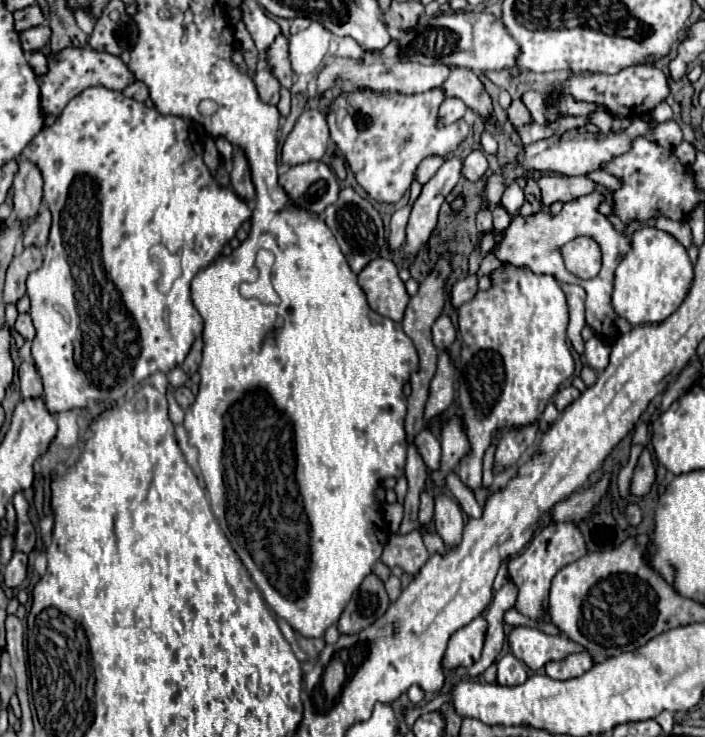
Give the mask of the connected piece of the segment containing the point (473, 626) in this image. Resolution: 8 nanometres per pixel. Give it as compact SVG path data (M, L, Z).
M478 616L470 624L454 632L446 648L446 660L444 660L448 670L458 668L458 666L470 666L480 658L482 648L484 648L486 628L488 628L486 618Z

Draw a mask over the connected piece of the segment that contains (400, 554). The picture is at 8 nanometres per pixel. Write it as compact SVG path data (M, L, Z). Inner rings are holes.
M418 530L408 532L408 534L396 534L390 536L382 562L390 568L400 566L408 574L418 574L418 568L428 560L428 550L422 544L422 534Z

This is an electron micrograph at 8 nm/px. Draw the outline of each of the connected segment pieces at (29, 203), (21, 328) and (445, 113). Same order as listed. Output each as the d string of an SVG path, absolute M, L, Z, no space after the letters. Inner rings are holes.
M18 160L18 172L14 176L14 212L22 222L38 214L42 182L42 172L34 162Z
M18 314L18 320L16 320L16 326L14 326L26 340L34 340L36 336L36 330L32 326L32 318L28 314Z
M458 98L444 100L438 110L438 126L454 124L456 120L460 120L464 116L464 112L466 112L466 106L462 100L458 100Z

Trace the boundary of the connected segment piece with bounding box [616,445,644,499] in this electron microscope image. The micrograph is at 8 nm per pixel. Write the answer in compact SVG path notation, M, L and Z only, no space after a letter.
M641 445L631 446L629 458L616 477L618 496L622 499L625 498L629 492L633 471L643 448Z

